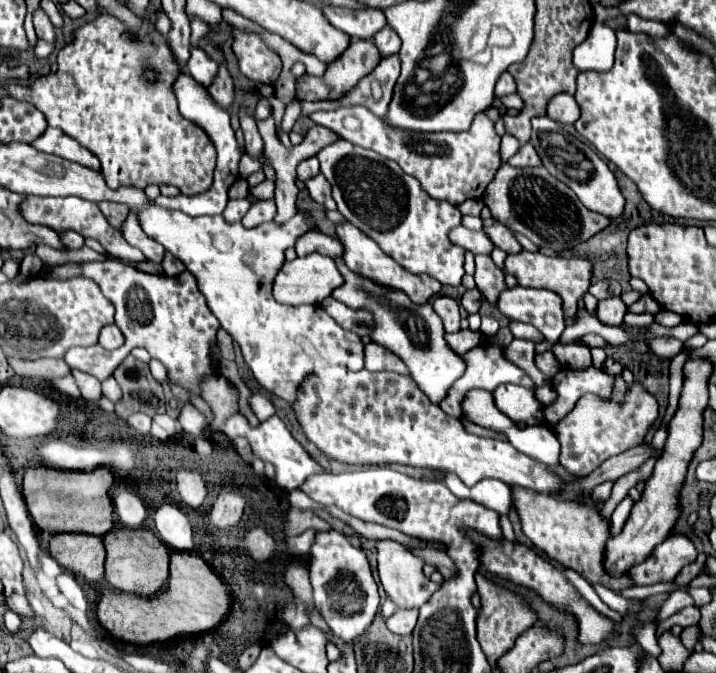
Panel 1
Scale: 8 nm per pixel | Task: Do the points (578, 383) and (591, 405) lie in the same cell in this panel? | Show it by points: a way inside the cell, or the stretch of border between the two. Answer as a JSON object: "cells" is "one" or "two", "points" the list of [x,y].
{"cells":"two","points":[[554,429],[573,410],[575,404],[584,395],[595,395],[605,402],[610,402],[614,397],[615,377]]}

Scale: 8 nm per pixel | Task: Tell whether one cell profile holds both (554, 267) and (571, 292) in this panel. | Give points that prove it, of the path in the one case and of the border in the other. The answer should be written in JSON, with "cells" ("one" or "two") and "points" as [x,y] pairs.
{"cells":"one","points":[[558,282]]}

